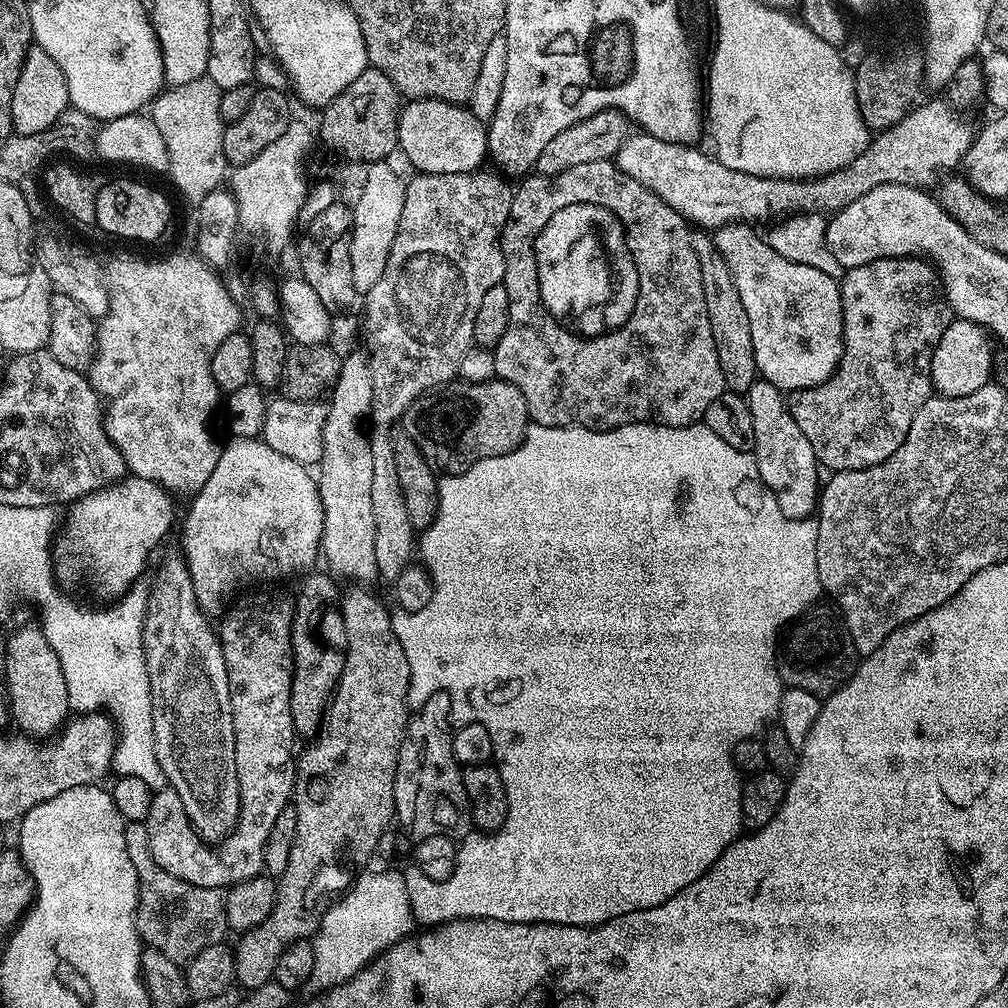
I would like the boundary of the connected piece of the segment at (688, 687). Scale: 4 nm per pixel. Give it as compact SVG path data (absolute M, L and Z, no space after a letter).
M697 422L697 423L695 423L695 424L690 424L690 425L688 425L688 427L687 427L687 428L667 428L667 427L666 427L666 426L662 426L662 425L661 425L661 424L627 424L627 425L626 425L626 426L622 426L622 427L621 427L621 428L612 428L612 429L611 429L611 430L609 430L609 431L608 431L608 432L595 432L595 431L594 431L594 429L592 429L592 428L577 428L577 427L575 427L575 428L551 428L551 427L550 427L550 426L542 426L542 425L541 425L541 424L532 424L532 425L531 425L531 427L529 427L529 430L528 430L528 432L527 432L527 433L526 433L526 435L525 435L525 436L524 436L524 440L523 440L523 442L522 442L522 443L520 443L520 445L518 445L518 447L517 447L517 448L515 448L515 450L514 450L514 451L513 451L513 452L507 452L507 453L506 453L506 454L502 454L502 455L501 455L501 456L495 456L495 457L494 457L494 458L486 458L486 459L485 459L485 460L479 460L479 462L477 462L477 464L472 464L472 465L471 465L471 466L470 466L470 467L468 467L468 468L465 468L465 469L464 469L464 471L463 471L463 472L461 472L461 473L460 473L460 475L458 475L458 476L450 476L450 475L445 475L445 476L444 476L444 477L443 477L443 479L441 479L441 480L440 480L440 481L439 481L439 484L438 484L438 510L437 510L437 511L436 511L436 517L435 517L435 518L434 518L434 522L433 522L433 523L432 523L432 524L431 524L431 526L429 526L429 528L426 528L426 529L423 529L423 532L422 532L422 535L421 535L421 536L424 536L424 537L422 537L422 538L421 538L421 540L420 540L420 537L419 537L419 540L418 540L418 556L419 556L419 558L420 558L420 556L421 556L421 558L422 558L422 559L424 559L424 560L421 560L421 561L422 561L422 564L423 564L423 567L425 567L425 568L427 568L427 570L428 570L428 574L429 574L429 576L431 576L431 578L432 578L432 597L431 597L431 598L430 598L430 602L426 602L426 606L422 606L422 610L418 610L418 611L417 611L417 612L406 612L406 611L403 611L403 610L396 610L396 612L395 612L395 611L393 611L393 612L392 612L392 613L391 613L391 618L392 618L392 625L393 625L393 626L394 626L394 634L395 634L395 635L396 635L396 637L397 637L397 638L398 638L398 642L402 642L402 650L406 650L406 662L410 662L410 686L409 686L409 687L408 687L408 702L409 702L409 705L412 705L412 706L419 706L419 705L421 705L421 704L424 704L424 703L425 703L425 702L426 702L426 698L427 698L427 697L428 697L428 696L432 696L432 695L434 695L434 694L435 694L435 693L436 693L436 692L438 692L438 691L442 691L442 692L447 692L447 693L448 693L448 697L450 697L450 699L451 699L451 700L452 700L452 710L451 710L451 715L452 715L452 716L453 716L453 717L455 717L455 719L456 719L456 716L457 716L457 718L458 718L458 719L457 719L457 721L459 721L459 723L460 723L460 724L481 724L481 725L482 725L482 726L486 726L486 734L490 734L490 742L491 742L491 743L492 743L492 755L493 755L493 757L494 757L494 764L495 764L495 767L497 767L497 768L499 768L499 770L500 770L500 777L501 777L501 778L502 778L502 786L506 786L506 802L507 802L507 803L508 803L508 809L507 809L507 810L506 810L506 818L505 818L505 819L504 819L504 821L503 821L503 822L502 822L502 826L501 826L501 827L500 827L500 828L498 828L498 829L496 829L496 831L494 831L494 832L490 832L490 833L487 833L487 834L485 834L485 833L483 833L483 832L481 832L481 831L479 831L479 830L472 830L472 831L469 831L469 832L468 832L468 833L467 833L467 835L465 835L465 836L464 836L464 837L463 837L463 839L461 839L461 840L460 840L460 841L459 841L459 844L458 844L458 847L457 847L457 850L456 850L456 865L455 865L455 866L454 866L454 874L450 874L450 878L446 878L446 879L445 879L445 880L435 880L435 879L434 879L434 878L426 878L426 874L422 874L422 870L421 870L421 869L420 869L420 868L417 868L417 867L415 867L415 866L409 866L409 868L408 868L408 869L406 869L406 870L405 870L405 872L404 872L404 876L403 876L403 874L402 874L402 873L400 873L400 872L364 872L364 871L361 871L361 872L360 872L360 873L359 873L359 875L357 875L357 876L356 876L356 877L355 877L355 879L353 879L353 881L352 881L352 885L350 885L350 886L349 886L349 887L348 887L348 890L347 890L347 892L345 892L345 893L343 893L343 895L341 895L341 896L340 896L340 897L339 897L339 898L336 898L336 899L333 899L333 901L332 901L332 903L331 903L331 904L329 904L329 905L328 905L328 909L327 909L327 910L325 910L325 912L324 912L324 917L323 917L323 918L322 918L322 922L321 922L321 923L320 923L320 928L319 928L319 930L317 930L317 932L316 932L316 935L315 935L315 937L314 937L314 939L313 939L313 940L312 940L312 945L313 945L313 946L314 946L314 970L313 970L313 971L312 971L312 978L311 978L311 981L310 981L310 984L311 984L311 987L313 987L313 986L314 986L314 987L316 987L316 990L327 990L327 989L329 989L329 988L333 988L333 987L334 987L334 986L338 986L338 985L339 985L339 984L344 984L344 983L345 983L345 982L347 982L347 980L349 980L349 979L350 979L350 977L352 977L352 976L353 976L353 975L354 975L354 974L356 974L356 973L358 973L358 972L360 972L360 971L361 971L361 969L363 969L363 968L364 968L364 967L365 967L365 965L367 965L367 964L368 964L368 963L371 963L371 962L372 962L372 960L374 960L374 959L375 959L375 958L376 958L376 956L378 956L378 955L379 955L379 954L380 954L380 953L381 953L381 952L383 952L383 951L384 951L384 949L385 949L385 948L387 948L387 947L388 947L388 945L389 945L389 944L396 944L396 943L398 943L398 942L399 942L399 940L402 940L402 939L404 939L404 937L405 937L405 936L411 936L411 935L413 935L413 933L415 933L415 932L416 932L416 931L417 931L417 928L418 928L418 925L416 925L416 920L417 920L417 922L418 922L418 923L420 923L420 926L435 926L435 925L438 925L438 924L448 924L448 923L449 923L449 921L451 921L451 920L501 920L501 921L502 921L502 922L514 922L514 923L515 923L515 924L573 924L573 925L574 925L574 926L582 926L582 927L583 927L583 928L587 928L587 927L589 927L589 926L595 926L595 925L598 925L598 924L604 924L604 923L606 923L606 921L607 921L607 920L613 920L613 919L614 919L614 918L618 918L618 917L619 917L619 916L625 916L625 915L626 915L626 914L630 914L630 913L631 913L631 912L644 912L644 911L645 911L645 910L647 910L647 908L657 908L657 906L658 906L658 905L659 905L659 904L661 904L661 903L662 903L662 902L666 902L666 901L667 901L667 900L669 900L669 899L670 899L670 898L674 898L674 894L678 894L678 890L682 890L682 889L683 889L683 888L685 888L685 887L686 887L686 886L690 886L690 882L694 882L694 881L695 881L695 880L697 880L697 879L698 879L698 878L702 878L702 874L706 874L706 873L707 873L707 872L709 872L709 870L710 870L710 869L711 869L711 868L712 868L712 867L713 867L713 866L714 866L714 862L718 862L718 858L719 858L719 857L720 857L720 856L721 856L721 854L722 854L722 853L723 853L723 852L725 852L725 851L726 851L726 850L727 850L727 848L728 848L728 847L730 847L730 845L731 845L731 844L733 844L733 843L734 843L734 842L735 842L735 841L736 841L736 839L737 839L737 838L738 838L738 837L739 837L739 836L740 836L740 835L741 835L741 832L742 832L742 829L743 829L743 828L744 828L744 819L743 819L743 818L742 818L742 798L743 798L743 797L744 797L744 790L743 790L743 787L742 787L742 779L741 779L741 780L740 780L740 778L742 778L742 776L741 776L741 773L740 773L740 772L739 772L739 771L738 771L738 767L737 767L737 766L736 766L736 764L735 764L735 759L734 759L734 758L733 758L733 757L732 757L732 751L733 751L733 750L734 750L734 746L736 746L736 745L738 745L738 742L742 742L742 740L743 740L743 739L750 739L750 738L752 738L752 737L759 737L759 736L760 736L760 735L761 735L761 733L763 733L763 732L764 732L764 731L765 731L765 729L767 729L767 728L768 728L768 727L769 727L769 725L771 725L771 724L772 724L772 723L773 723L773 721L775 721L775 720L776 720L776 719L777 719L777 717L779 717L779 715L780 715L780 699L782 699L782 697L783 697L783 696L784 696L784 689L785 689L785 685L784 685L784 684L783 684L783 683L782 683L782 681L781 681L781 678L780 678L780 669L779 669L779 667L778 667L778 637L779 637L779 636L780 636L780 635L781 635L781 632L782 632L782 629L783 629L783 628L784 628L784 627L785 627L785 626L788 626L788 625L791 625L791 623L792 623L792 621L793 621L793 620L795 620L795 619L796 619L796 617L797 617L797 616L799 616L799 615L800 615L800 613L801 613L801 612L806 612L806 611L808 611L808 609L809 609L809 608L811 608L811 607L813 607L813 605L815 605L815 604L816 604L816 603L817 603L817 601L819 601L819 600L816 600L816 599L818 599L818 598L819 598L819 596L822 596L822 589L821 589L821 586L820 586L820 579L819 579L819 578L818 578L818 526L817 526L817 525L816 525L816 522L815 522L815 519L812 519L812 518L809 518L809 519L807 519L807 520L791 520L791 519L790 519L790 518L786 518L786 514L782 514L782 510L781 510L781 509L780 509L780 507L779 507L779 506L778 506L778 502L777 502L777 501L776 501L776 495L775 495L775 494L774 494L774 493L773 493L773 492L772 492L772 491L771 491L771 490L770 490L770 489L769 489L769 488L767 488L767 486L765 486L765 484L764 484L764 483L763 483L763 482L762 482L762 478L761 478L761 477L760 477L760 475L759 475L759 474L758 474L758 466L757 466L757 465L756 465L756 457L755 457L755 456L753 456L753 455L752 455L752 453L751 453L751 452L743 452L743 451L742 451L742 450L734 450L734 446L729 446L729 444L728 444L728 443L726 443L726 442L722 442L722 438L718 438L718 434L714 434L714 430L710 430L710 429L709 429L709 428L705 428L705 427L704 427L704 425L703 425L703 423L700 423L700 422Z

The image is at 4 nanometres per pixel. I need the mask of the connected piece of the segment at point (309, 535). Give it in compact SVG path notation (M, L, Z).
M232 438L229 441L229 444L225 443L220 449L218 466L214 466L214 474L210 474L210 478L206 478L206 482L200 487L200 491L191 497L192 505L189 506L188 513L184 516L184 533L180 536L180 544L184 547L182 559L188 566L190 582L194 586L196 601L200 609L212 618L219 617L225 611L226 605L237 595L235 592L243 584L252 584L255 580L276 580L279 576L290 575L291 572L307 573L313 567L311 564L318 560L321 555L322 545L320 539L324 533L324 511L322 510L320 485L317 477L313 473L311 476L308 473L311 471L305 465L294 462L294 458L286 458L286 454L278 454L278 450L270 450L270 446L260 438L250 440Z

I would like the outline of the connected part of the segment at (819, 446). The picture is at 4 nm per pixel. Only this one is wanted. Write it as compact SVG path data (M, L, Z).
M903 256L882 258L857 268L849 268L843 275L840 280L840 293L842 294L842 318L844 319L844 353L840 359L840 365L836 367L836 373L826 382L822 382L813 388L801 388L791 397L788 404L789 414L794 418L794 422L798 422L802 434L806 434L810 446L814 446L817 461L825 469L828 467L828 470L832 472L849 472L850 470L862 470L870 466L878 466L882 462L886 462L886 458L890 458L890 454L894 454L894 450L898 450L898 446L902 446L906 434L910 434L910 422L914 422L914 414L918 414L921 406L934 394L932 355L950 319L948 297L944 295L940 274L927 259L905 258Z

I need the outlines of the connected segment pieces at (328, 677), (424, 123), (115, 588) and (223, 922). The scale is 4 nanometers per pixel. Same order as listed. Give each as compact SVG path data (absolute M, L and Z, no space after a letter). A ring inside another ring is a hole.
M327 571L315 572L303 577L304 585L301 586L300 593L294 596L292 613L292 726L299 735L301 732L307 738L315 737L321 731L324 713L332 699L332 693L336 691L336 683L340 681L344 665L343 655L332 648L324 648L316 633L316 627L320 624L320 611L332 599L337 599L337 581Z
M408 100L401 107L398 118L398 138L396 139L399 151L416 167L417 173L430 174L466 174L477 171L480 164L488 156L488 129L485 121L478 119L472 113L471 107L463 104L451 104L441 100Z
M125 478L97 492L88 493L75 500L67 509L62 520L64 541L54 548L54 572L61 581L68 580L75 574L76 568L86 568L97 588L102 592L119 598L137 583L144 567L148 564L148 555L164 540L164 535L172 528L172 519L176 516L176 504L173 493L153 480Z
M128 822L124 826L124 837L126 838L126 854L130 854L130 862L134 862L134 870L138 874L138 898L136 899L136 931L140 933L140 939L145 945L154 950L158 950L162 954L166 954L166 958L170 958L175 964L184 966L188 961L195 958L199 952L206 946L211 944L219 944L225 939L224 935L229 935L228 915L226 914L226 906L224 905L225 893L219 888L207 888L206 886L194 886L190 882L186 882L182 878L174 878L174 874L166 874L166 870L162 870L162 866L158 866L158 862L154 862L152 851L148 845L148 825L144 822Z

